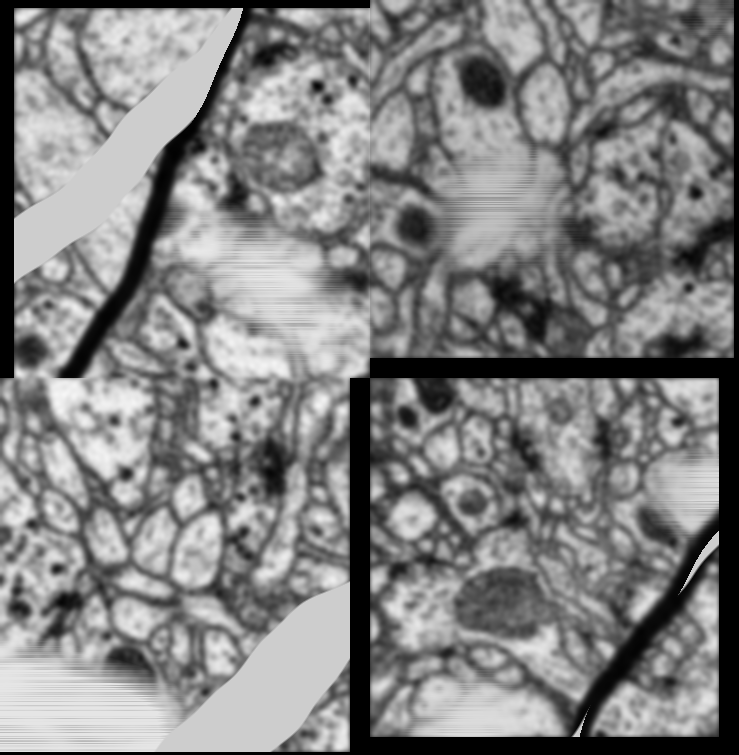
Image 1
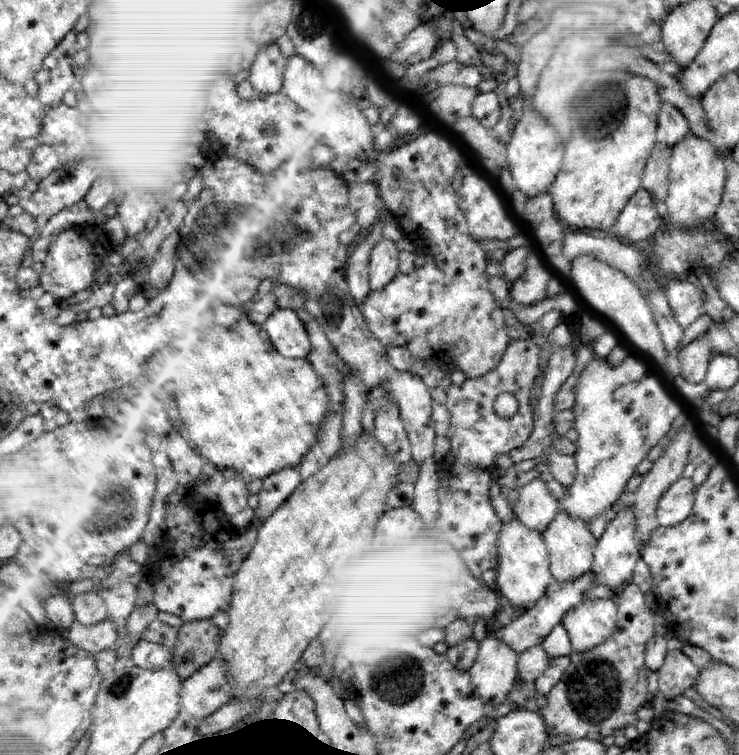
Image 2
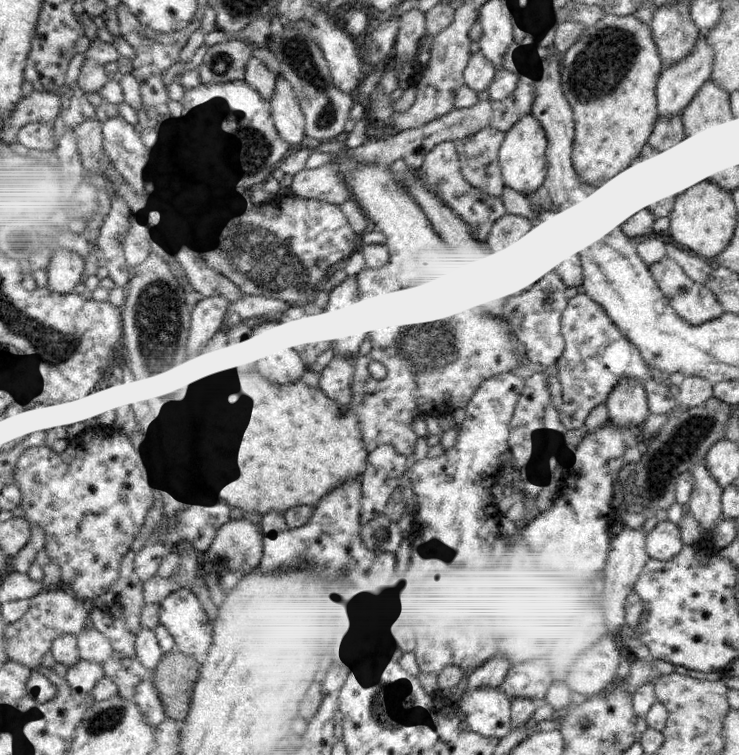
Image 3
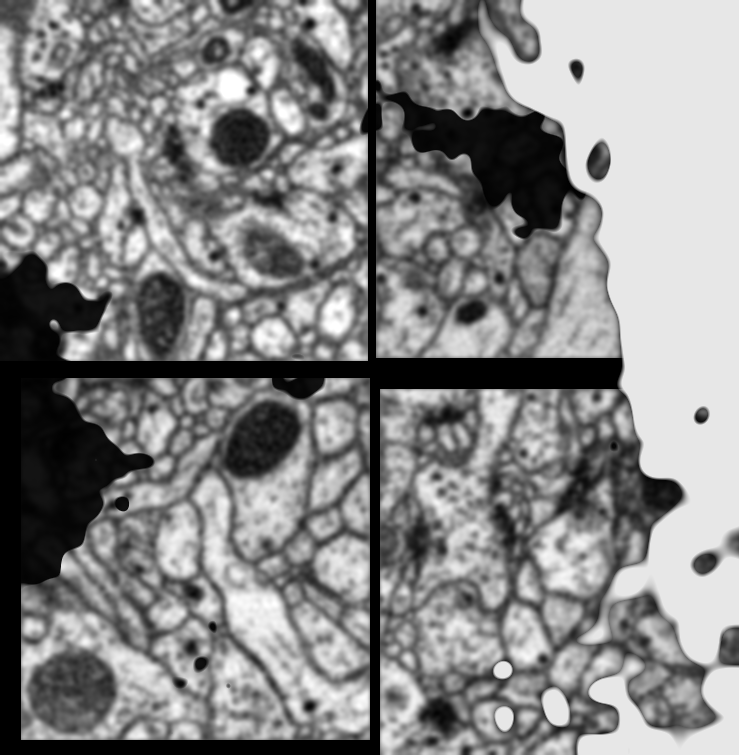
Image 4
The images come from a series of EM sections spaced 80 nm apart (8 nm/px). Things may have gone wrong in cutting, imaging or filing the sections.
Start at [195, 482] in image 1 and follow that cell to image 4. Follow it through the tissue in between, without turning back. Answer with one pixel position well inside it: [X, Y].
[527, 586]

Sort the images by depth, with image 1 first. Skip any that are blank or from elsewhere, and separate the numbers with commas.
1, 2, 3, 4

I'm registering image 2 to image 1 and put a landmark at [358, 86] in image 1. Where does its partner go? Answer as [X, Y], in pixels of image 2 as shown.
[25, 453]

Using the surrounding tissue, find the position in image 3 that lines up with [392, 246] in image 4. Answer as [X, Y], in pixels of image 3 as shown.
[21, 656]

